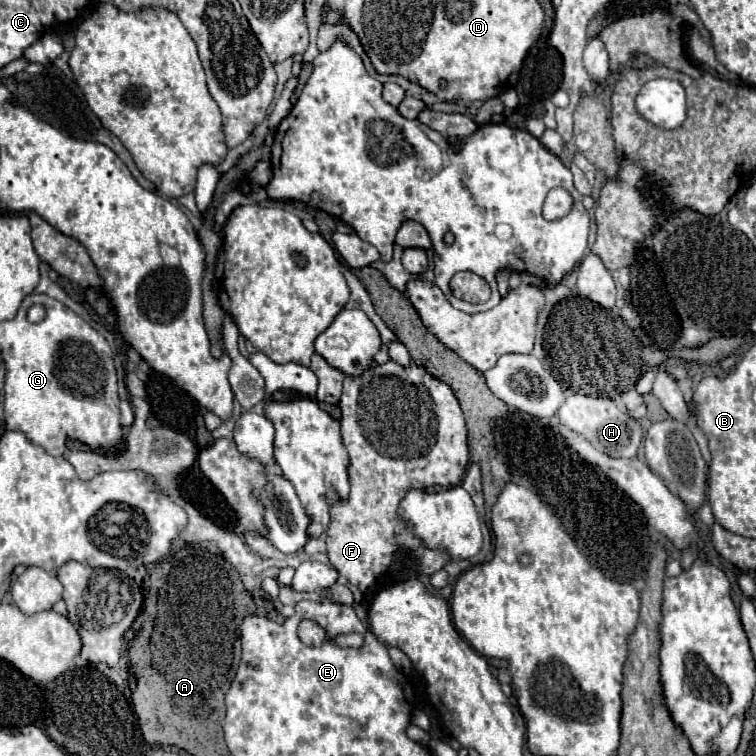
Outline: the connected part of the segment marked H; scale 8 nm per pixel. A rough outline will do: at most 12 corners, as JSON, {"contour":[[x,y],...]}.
{"contour":[[569,396],[559,420],[601,454],[635,458],[643,426],[613,400]]}

